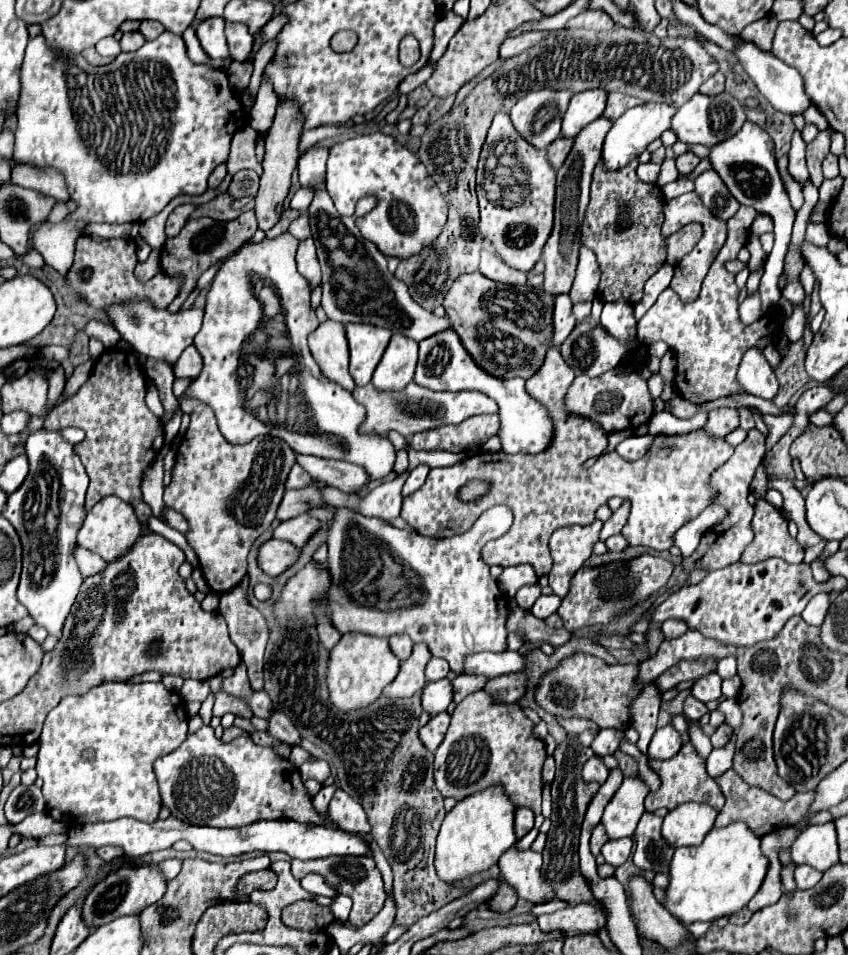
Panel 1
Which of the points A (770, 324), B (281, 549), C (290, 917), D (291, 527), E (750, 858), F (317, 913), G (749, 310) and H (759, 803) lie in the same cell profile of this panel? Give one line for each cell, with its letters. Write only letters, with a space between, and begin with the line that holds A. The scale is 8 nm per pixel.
A
B
C F
D
E
G
H

